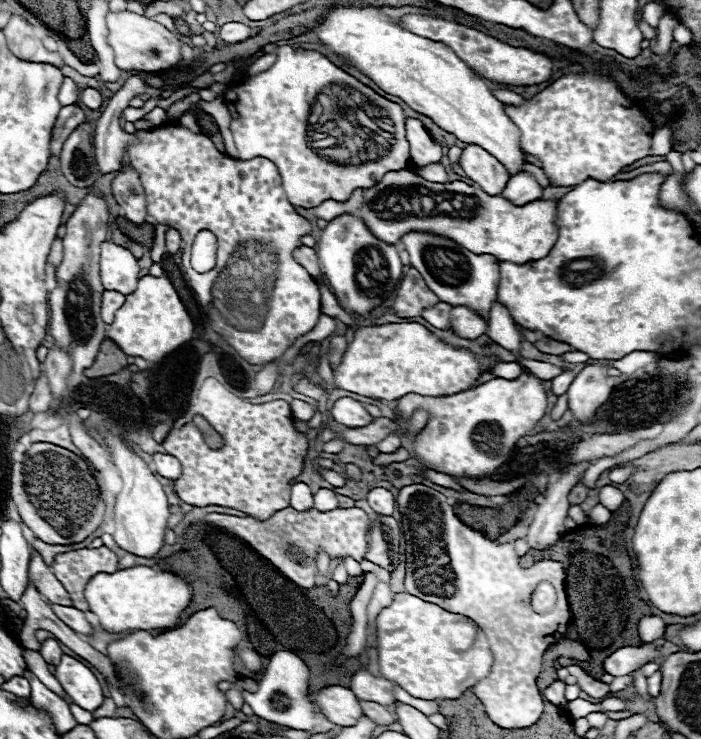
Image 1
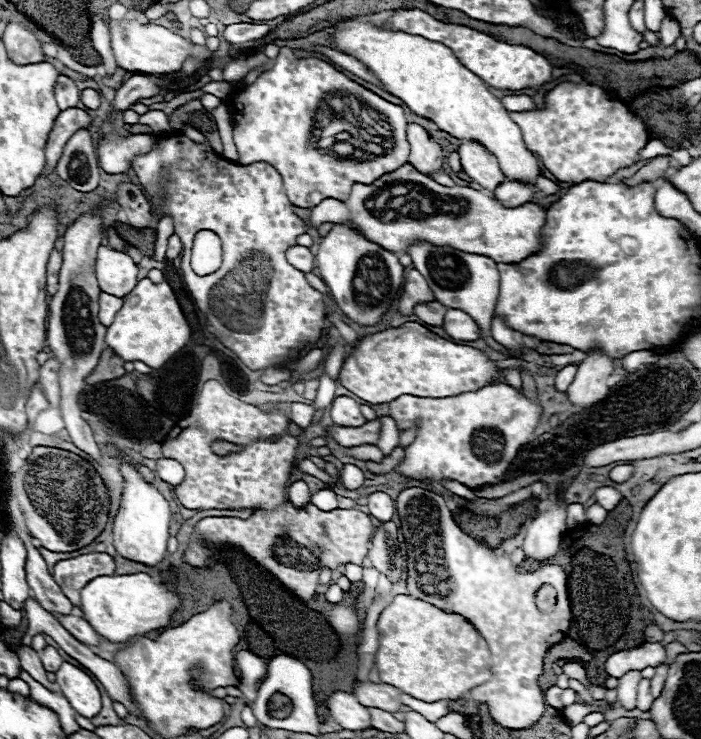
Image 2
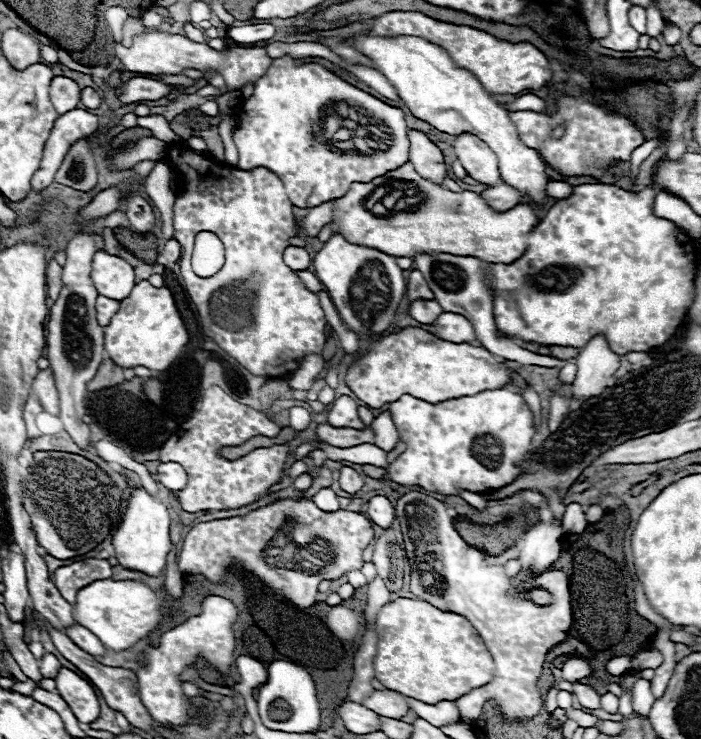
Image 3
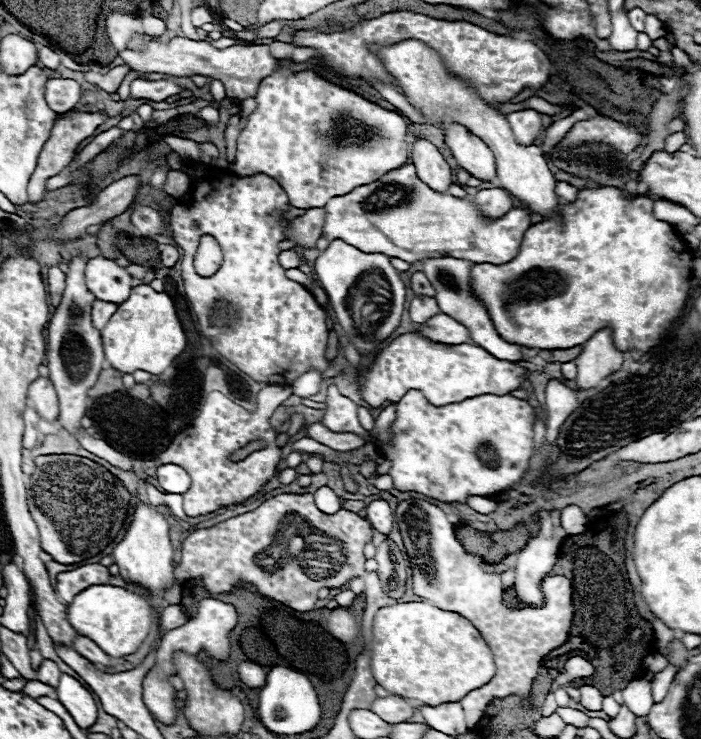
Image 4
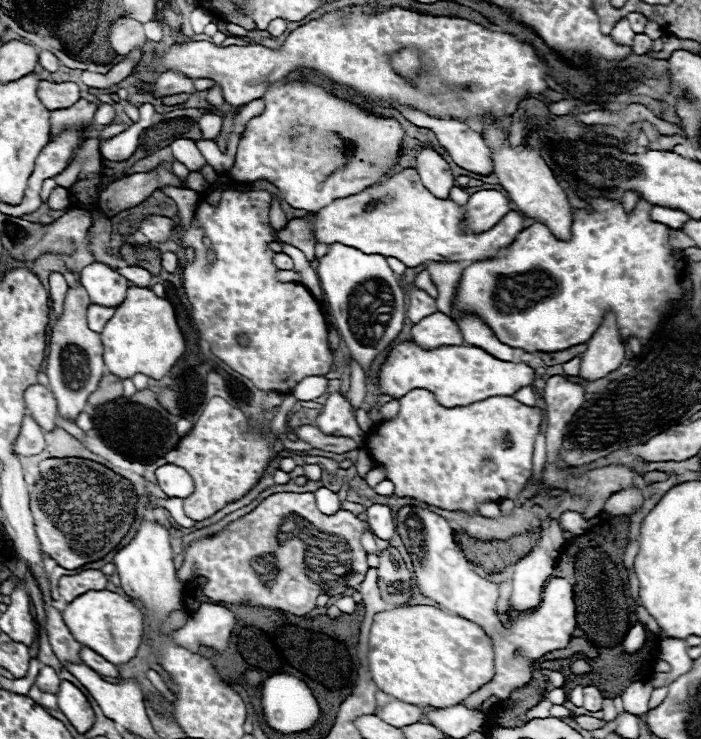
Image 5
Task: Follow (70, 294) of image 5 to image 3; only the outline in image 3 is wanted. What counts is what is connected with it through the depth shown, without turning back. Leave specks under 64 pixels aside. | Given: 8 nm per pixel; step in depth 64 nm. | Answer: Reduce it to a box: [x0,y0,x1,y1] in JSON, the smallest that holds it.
[46,228,104,434]

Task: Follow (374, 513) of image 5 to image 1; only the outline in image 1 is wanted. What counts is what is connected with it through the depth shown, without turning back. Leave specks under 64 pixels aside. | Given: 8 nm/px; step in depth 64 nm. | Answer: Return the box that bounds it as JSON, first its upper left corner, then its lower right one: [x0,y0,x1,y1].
[366,488,396,516]

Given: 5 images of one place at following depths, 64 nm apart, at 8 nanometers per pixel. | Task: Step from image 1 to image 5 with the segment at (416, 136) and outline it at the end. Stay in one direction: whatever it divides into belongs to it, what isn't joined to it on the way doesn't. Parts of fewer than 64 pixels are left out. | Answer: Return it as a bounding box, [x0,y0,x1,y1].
[416,146,454,198]

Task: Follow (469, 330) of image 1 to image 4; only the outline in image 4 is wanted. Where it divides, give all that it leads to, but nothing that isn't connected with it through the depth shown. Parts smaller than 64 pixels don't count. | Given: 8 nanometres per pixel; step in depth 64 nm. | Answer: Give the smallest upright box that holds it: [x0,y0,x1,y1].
[416,314,472,344]

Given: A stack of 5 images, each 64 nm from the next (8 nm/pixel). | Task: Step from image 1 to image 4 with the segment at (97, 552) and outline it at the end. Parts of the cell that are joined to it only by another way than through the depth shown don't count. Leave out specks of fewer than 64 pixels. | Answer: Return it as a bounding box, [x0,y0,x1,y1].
[56,564,110,604]

